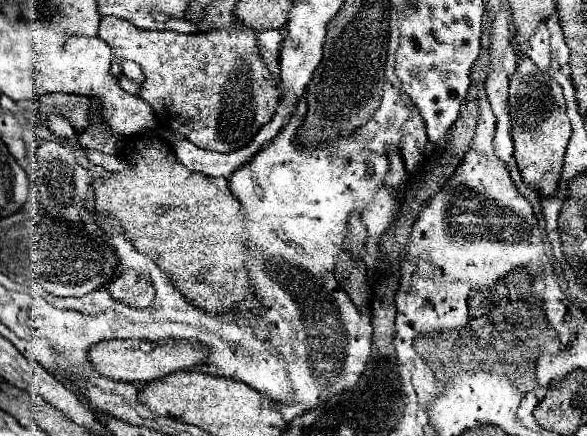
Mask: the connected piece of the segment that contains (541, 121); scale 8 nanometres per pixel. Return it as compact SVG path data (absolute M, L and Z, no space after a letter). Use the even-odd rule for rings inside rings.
M526 55L518 59L518 69L514 73L516 75L510 75L508 97L514 157L524 181L528 181L540 195L552 195L562 173L562 157L566 153L566 143L570 139L570 119L566 115L562 87L548 73L538 71L538 67ZM518 71L520 79L526 79L528 83L518 83Z

